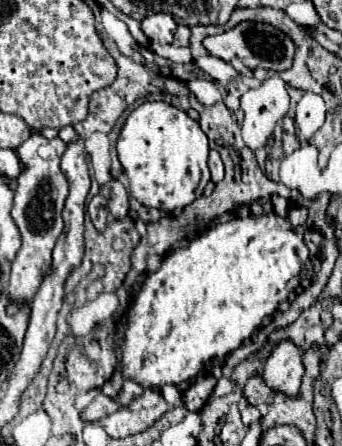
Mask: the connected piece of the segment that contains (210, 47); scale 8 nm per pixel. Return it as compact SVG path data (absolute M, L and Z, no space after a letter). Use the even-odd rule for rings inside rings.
M241 21L233 29L211 35L203 39L203 47L213 55L227 63L231 63L239 73L245 73L245 69L271 69L271 71L287 71L293 65L295 57L295 43L291 37L287 37L281 29L275 29L269 23L257 23L257 21Z

